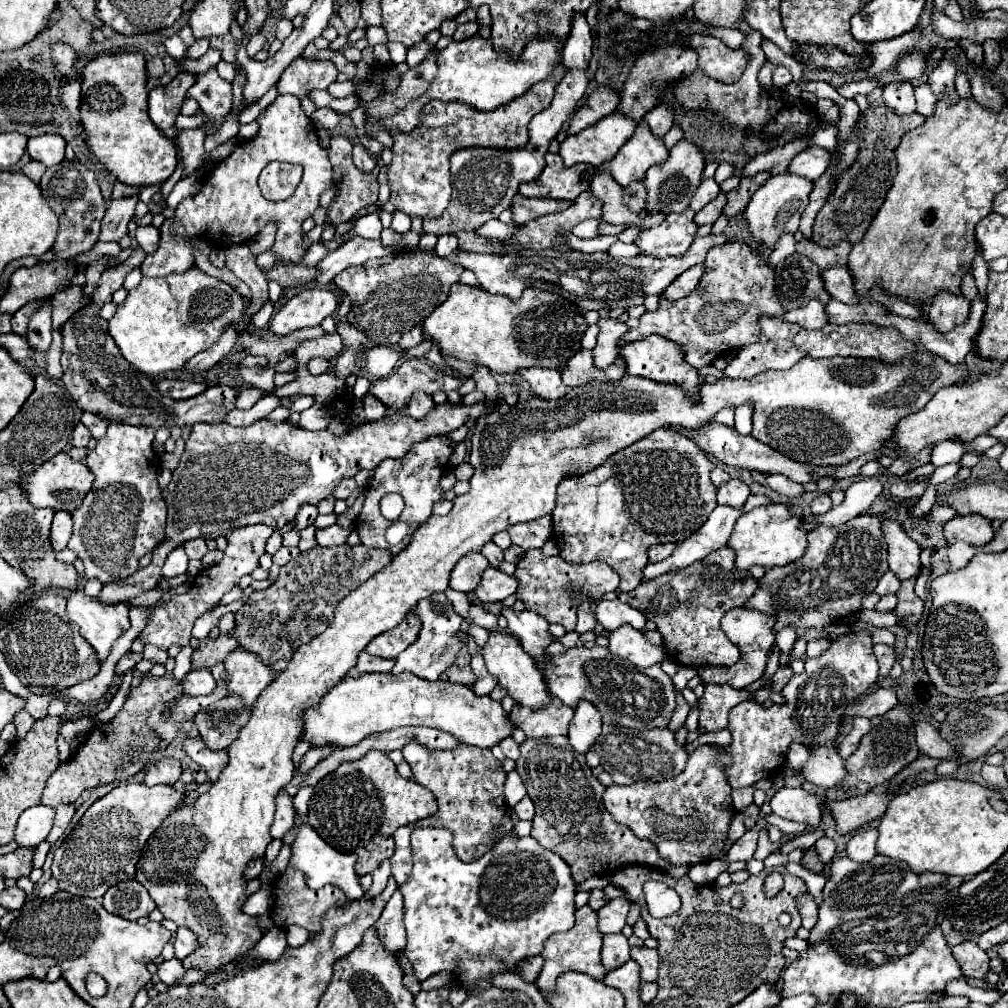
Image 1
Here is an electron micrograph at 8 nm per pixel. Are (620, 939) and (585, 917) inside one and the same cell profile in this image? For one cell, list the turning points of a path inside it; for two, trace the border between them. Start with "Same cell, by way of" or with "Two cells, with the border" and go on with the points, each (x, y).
Two cells, with the border (603, 935), (601, 957), (603, 965), (605, 966), (605, 969), (607, 971)

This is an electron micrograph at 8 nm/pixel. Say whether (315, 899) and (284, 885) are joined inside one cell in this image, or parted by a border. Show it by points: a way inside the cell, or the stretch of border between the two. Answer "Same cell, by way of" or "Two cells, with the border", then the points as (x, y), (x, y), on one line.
Same cell, by way of (299, 895)

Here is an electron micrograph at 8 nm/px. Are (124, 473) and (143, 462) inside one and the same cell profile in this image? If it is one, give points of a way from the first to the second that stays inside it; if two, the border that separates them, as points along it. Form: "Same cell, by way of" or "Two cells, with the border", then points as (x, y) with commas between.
Same cell, by way of (136, 473)

